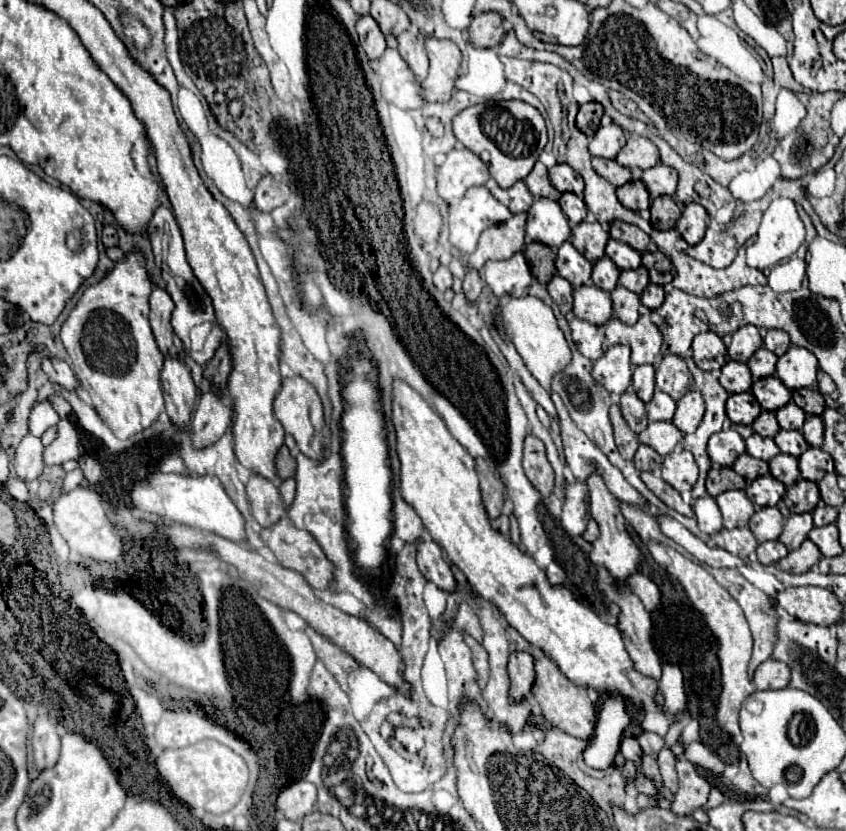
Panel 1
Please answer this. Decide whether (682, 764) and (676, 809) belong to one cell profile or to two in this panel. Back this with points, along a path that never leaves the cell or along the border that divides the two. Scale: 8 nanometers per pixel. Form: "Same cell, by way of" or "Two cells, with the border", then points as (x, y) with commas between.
Same cell, by way of (679, 806)

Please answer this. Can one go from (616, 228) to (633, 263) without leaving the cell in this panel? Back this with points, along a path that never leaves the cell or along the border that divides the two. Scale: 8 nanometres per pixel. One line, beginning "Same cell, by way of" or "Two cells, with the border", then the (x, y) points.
Two cells, with the border (610, 238), (616, 239), (617, 241), (623, 241), (623, 243), (631, 245), (633, 249), (637, 249), (637, 251), (640, 251), (641, 253)

